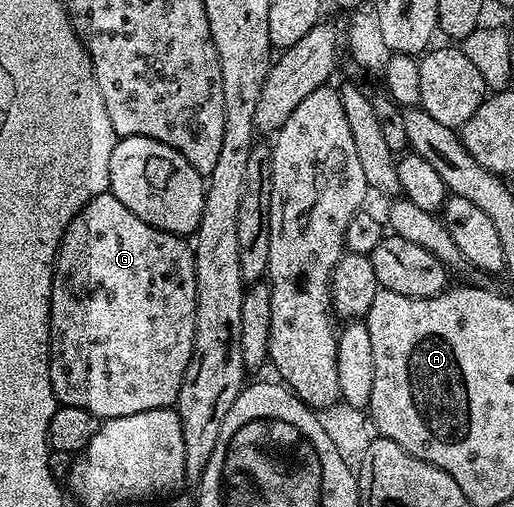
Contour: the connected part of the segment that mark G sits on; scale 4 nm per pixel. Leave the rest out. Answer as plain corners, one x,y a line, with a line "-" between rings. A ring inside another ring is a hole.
105,191
100,196
91,197
69,222
63,240
59,243
59,253
55,256
55,273
51,287
51,360
49,361
49,382
59,404
81,406
89,414
98,416
100,421
121,418
129,414
141,414
145,410
170,408
176,403
181,390
181,378
189,366
195,341
195,311
197,310
197,286
195,285
195,249
184,237
149,226
141,222
129,206

